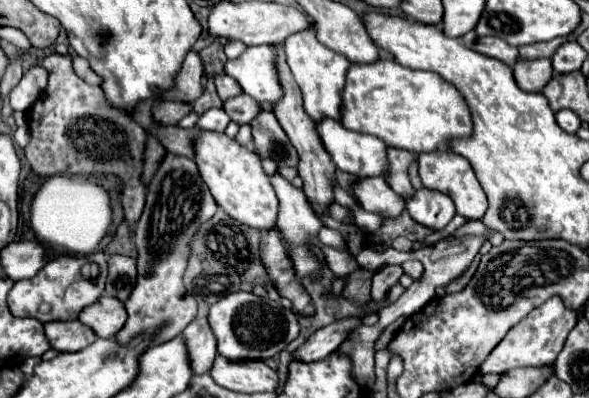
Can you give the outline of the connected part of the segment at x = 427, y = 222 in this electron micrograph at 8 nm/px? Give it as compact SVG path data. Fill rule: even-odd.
M430 189L416 191L416 197L406 201L406 209L416 223L432 231L442 231L456 215L454 201L450 201L448 195Z

